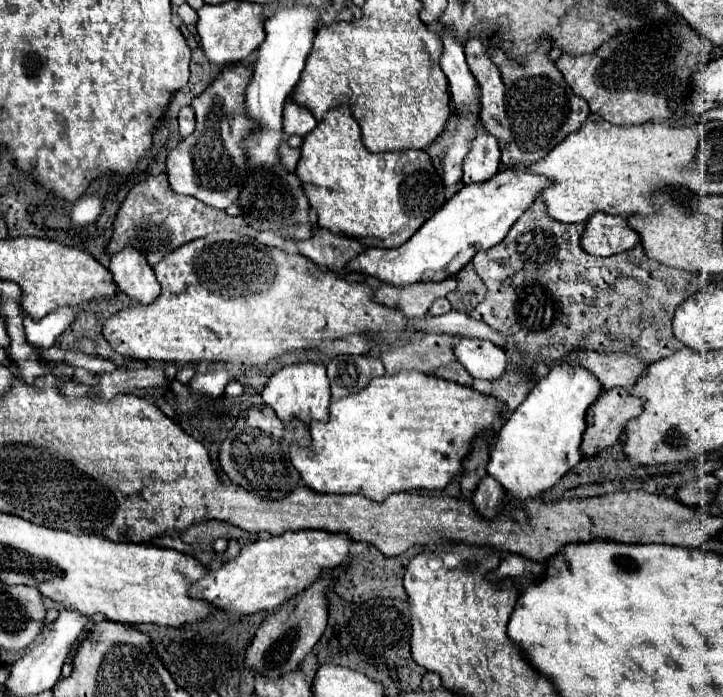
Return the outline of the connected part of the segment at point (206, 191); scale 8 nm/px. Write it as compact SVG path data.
M246 66L224 68L222 74L196 100L192 100L192 108L196 112L196 130L184 138L166 160L170 186L178 194L194 196L220 210L226 210L238 200L246 174L246 158L240 142L254 126L244 116L244 90L250 76L252 68Z

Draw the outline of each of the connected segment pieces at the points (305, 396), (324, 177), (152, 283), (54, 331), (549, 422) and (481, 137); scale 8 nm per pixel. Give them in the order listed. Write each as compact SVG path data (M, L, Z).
M294 364L294 366L284 366L282 370L278 370L266 384L262 398L268 406L274 408L276 416L282 422L288 422L290 418L300 418L300 422L308 424L310 420L322 420L326 422L330 418L328 406L332 400L330 394L330 384L328 384L328 376L326 376L326 368L322 364Z
M348 108L330 110L324 120L310 132L300 148L302 158L296 166L296 176L300 178L310 206L316 210L318 226L328 228L334 234L342 234L348 238L360 240L366 248L398 248L406 244L414 232L446 202L444 182L436 172L426 150L400 150L400 152L384 152L372 154L364 148L360 138L360 126L352 118Z
M126 246L120 252L110 254L108 270L114 276L118 290L142 304L152 302L160 294L160 284L152 272L152 266L134 246Z
M64 306L50 312L40 322L26 316L24 330L26 330L28 344L32 344L34 348L50 348L56 342L56 338L76 322L80 314L82 314L80 306Z
M578 358L552 366L550 372L534 384L524 402L496 434L490 452L488 474L504 486L508 496L520 500L540 496L584 458L580 450L586 430L584 416L600 392L602 384L596 382L592 372L580 366Z
M478 120L476 124L476 136L470 142L468 156L464 158L462 170L462 184L474 184L474 182L486 182L490 180L500 166L500 144L498 140L486 132L484 124Z

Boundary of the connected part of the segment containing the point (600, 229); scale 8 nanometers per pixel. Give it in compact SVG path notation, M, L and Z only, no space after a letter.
M596 212L586 220L580 246L594 256L612 256L634 248L640 242L638 232L628 226L626 218Z

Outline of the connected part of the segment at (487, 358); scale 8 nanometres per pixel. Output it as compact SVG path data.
M454 336L454 356L464 364L472 378L496 380L506 372L504 350L488 340Z

